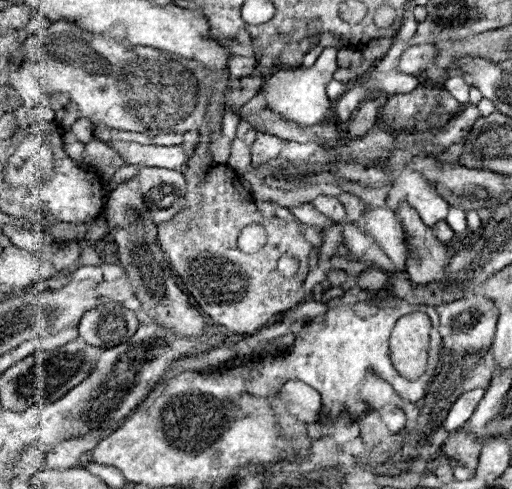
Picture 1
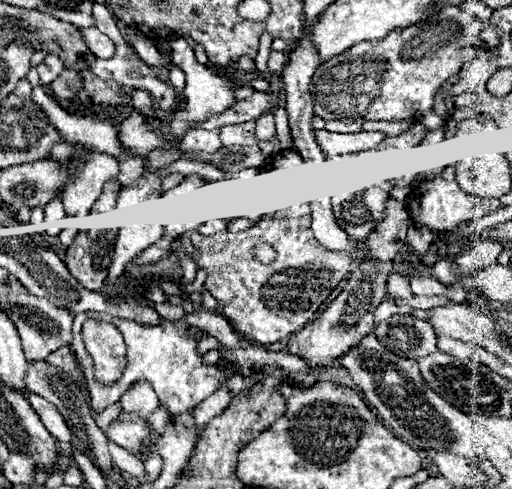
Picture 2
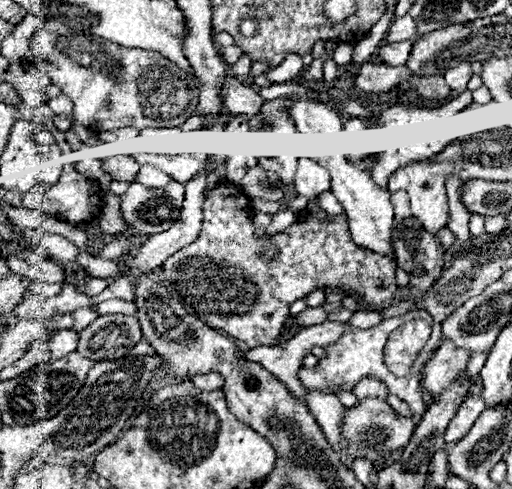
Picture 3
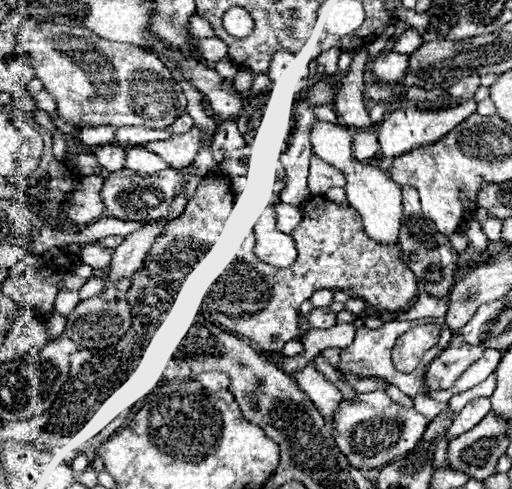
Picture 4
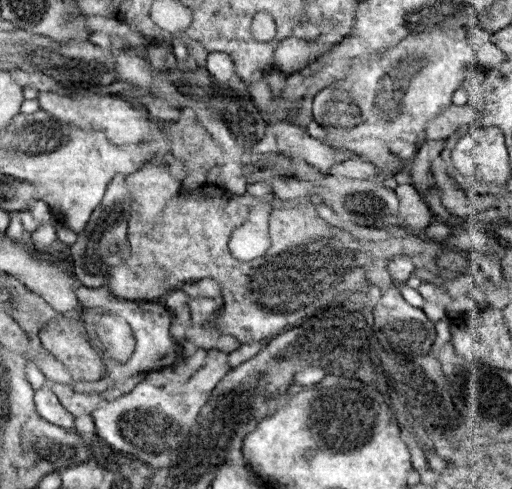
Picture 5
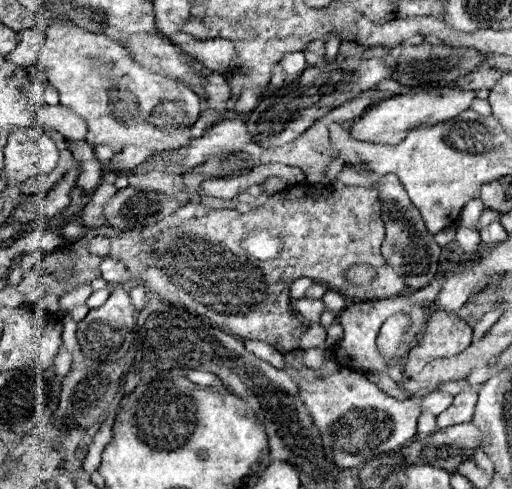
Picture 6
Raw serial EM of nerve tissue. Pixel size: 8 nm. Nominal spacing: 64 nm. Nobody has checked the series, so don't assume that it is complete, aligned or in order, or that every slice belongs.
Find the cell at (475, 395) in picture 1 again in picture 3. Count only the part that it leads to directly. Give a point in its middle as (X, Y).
(464, 420)

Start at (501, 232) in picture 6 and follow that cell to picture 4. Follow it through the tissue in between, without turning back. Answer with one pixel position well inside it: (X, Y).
(510, 234)

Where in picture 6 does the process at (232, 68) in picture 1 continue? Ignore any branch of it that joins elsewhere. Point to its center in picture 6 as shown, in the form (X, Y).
(216, 54)

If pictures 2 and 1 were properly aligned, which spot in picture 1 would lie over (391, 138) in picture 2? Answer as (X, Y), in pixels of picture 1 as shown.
(118, 150)

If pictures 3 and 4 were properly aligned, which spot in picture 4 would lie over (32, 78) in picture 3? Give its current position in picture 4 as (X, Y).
(15, 71)

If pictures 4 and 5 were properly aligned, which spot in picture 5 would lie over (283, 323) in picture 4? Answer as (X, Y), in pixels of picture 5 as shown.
(239, 316)

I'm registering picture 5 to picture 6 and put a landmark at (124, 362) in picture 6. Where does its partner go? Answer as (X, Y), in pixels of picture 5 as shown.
(387, 362)

